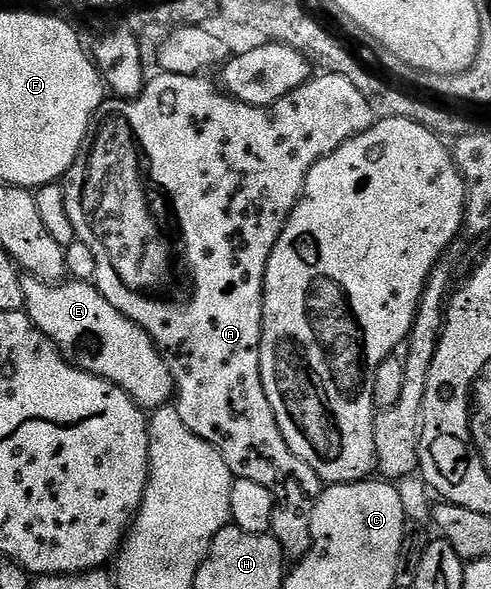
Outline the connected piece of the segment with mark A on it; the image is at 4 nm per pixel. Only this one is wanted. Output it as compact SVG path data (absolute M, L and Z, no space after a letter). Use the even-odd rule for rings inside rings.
M163 72L157 73L157 78L149 77L145 81L143 90L136 98L131 100L108 100L100 107L98 111L98 126L100 122L100 131L96 134L96 143L92 146L92 155L88 158L88 175L84 178L84 187L80 190L80 202L84 206L92 206L92 214L96 218L79 218L73 217L72 224L76 233L76 241L86 244L86 248L90 248L90 252L94 252L94 264L96 265L96 276L94 285L100 294L114 308L118 308L118 312L122 312L134 324L138 324L152 338L152 343L156 345L156 349L164 355L164 365L168 367L169 374L172 375L174 383L174 405L178 416L182 416L182 424L186 424L186 428L190 428L190 432L194 432L194 436L198 436L202 440L206 440L211 446L222 456L222 460L226 460L226 464L230 468L233 479L245 478L246 480L254 480L254 484L262 484L272 493L272 499L276 502L276 507L272 513L272 528L271 535L273 538L280 540L280 547L284 550L285 559L299 560L304 557L304 553L312 546L312 533L310 532L310 524L312 523L312 509L316 507L316 499L322 493L322 483L320 477L312 471L310 464L306 464L302 460L298 460L298 456L294 456L294 452L290 452L290 448L286 444L286 440L282 436L282 432L278 428L278 420L274 416L274 412L270 408L270 400L266 400L266 392L264 391L265 379L260 378L262 367L260 365L260 337L262 336L262 320L264 319L264 273L266 272L266 264L270 260L270 252L274 248L274 244L278 240L278 236L284 231L284 225L288 223L288 218L292 214L292 209L299 202L301 193L304 189L304 177L310 172L310 168L318 161L322 160L330 152L334 152L344 142L349 142L354 136L358 136L362 132L366 132L372 127L374 115L370 104L366 104L366 96L362 96L362 92L358 92L358 88L354 88L354 84L346 76L341 74L333 74L325 72L324 75L313 76L308 79L306 84L302 84L294 92L290 92L286 96L282 96L282 100L278 100L272 106L251 106L245 102L240 102L237 98L232 98L230 102L218 102L214 100L214 110L218 114L220 108L220 124L222 124L222 132L210 132L210 92L202 92L204 84L202 84L202 76L197 74L192 75L172 75Z

